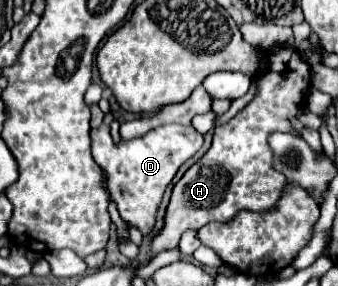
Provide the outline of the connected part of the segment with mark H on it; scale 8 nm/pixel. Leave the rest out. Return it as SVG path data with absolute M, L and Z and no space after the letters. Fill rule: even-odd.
M283 45L273 47L269 53L269 69L257 75L257 97L227 125L215 127L213 145L209 151L175 183L163 217L163 229L151 241L153 255L177 249L181 235L189 229L197 231L213 221L229 221L241 209L271 209L277 203L281 191L287 187L287 179L279 171L271 169L273 157L267 145L267 137L273 131L295 131L289 125L289 119L295 117L295 111L311 85L311 67L297 51Z

